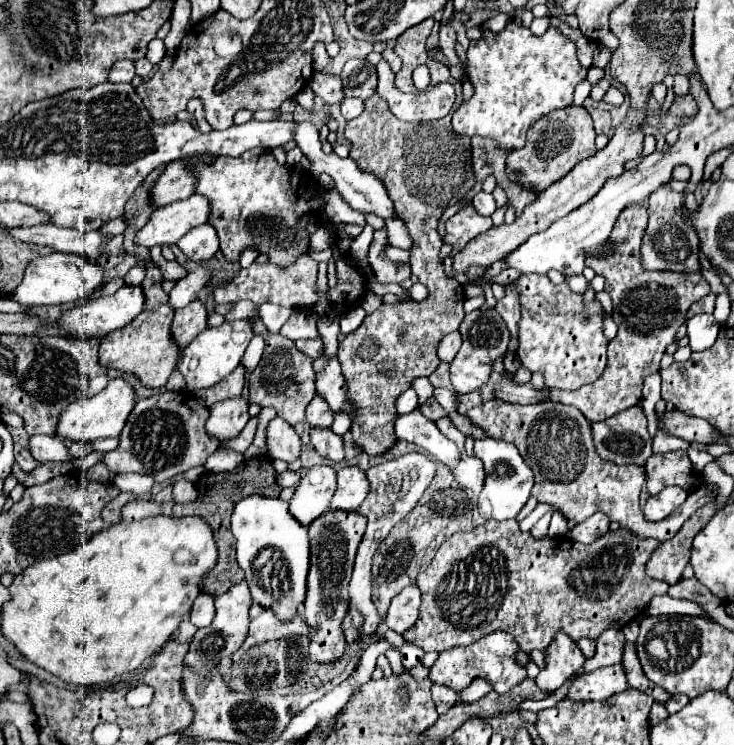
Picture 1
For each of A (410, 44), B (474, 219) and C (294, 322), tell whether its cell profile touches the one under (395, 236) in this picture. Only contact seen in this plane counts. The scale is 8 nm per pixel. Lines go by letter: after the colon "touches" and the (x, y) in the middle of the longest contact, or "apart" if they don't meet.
A: touches (406, 230)
B: apart
C: apart

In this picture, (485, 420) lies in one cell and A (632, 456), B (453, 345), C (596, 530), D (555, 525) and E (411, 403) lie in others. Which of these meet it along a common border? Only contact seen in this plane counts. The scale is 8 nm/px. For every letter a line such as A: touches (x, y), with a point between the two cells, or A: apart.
A: touches (606, 459)
B: apart
C: touches (593, 514)
D: touches (562, 515)
E: apart

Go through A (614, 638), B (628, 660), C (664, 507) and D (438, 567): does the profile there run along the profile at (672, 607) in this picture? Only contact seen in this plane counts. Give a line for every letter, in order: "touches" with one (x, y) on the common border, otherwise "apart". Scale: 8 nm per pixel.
A: apart
B: apart
C: apart
D: touches (651, 598)

